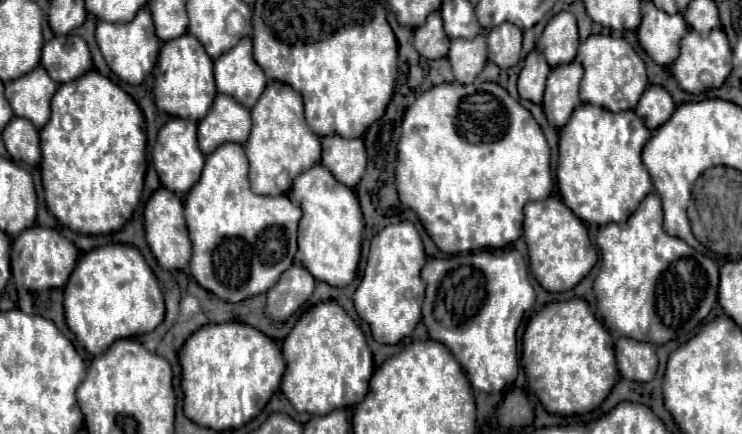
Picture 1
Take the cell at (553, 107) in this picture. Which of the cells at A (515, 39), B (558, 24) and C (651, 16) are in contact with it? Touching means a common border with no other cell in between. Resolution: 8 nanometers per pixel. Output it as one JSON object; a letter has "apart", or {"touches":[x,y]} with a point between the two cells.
{"A":"apart","B":{"touches":[563,64]},"C":"apart"}

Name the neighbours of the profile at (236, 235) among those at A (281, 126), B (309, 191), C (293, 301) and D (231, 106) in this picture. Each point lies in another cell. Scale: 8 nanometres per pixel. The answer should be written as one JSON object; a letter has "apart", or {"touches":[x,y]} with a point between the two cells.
{"A":{"touches":[249,181]},"B":{"touches":[298,224]},"C":{"touches":[280,277]},"D":{"touches":[221,145]}}

